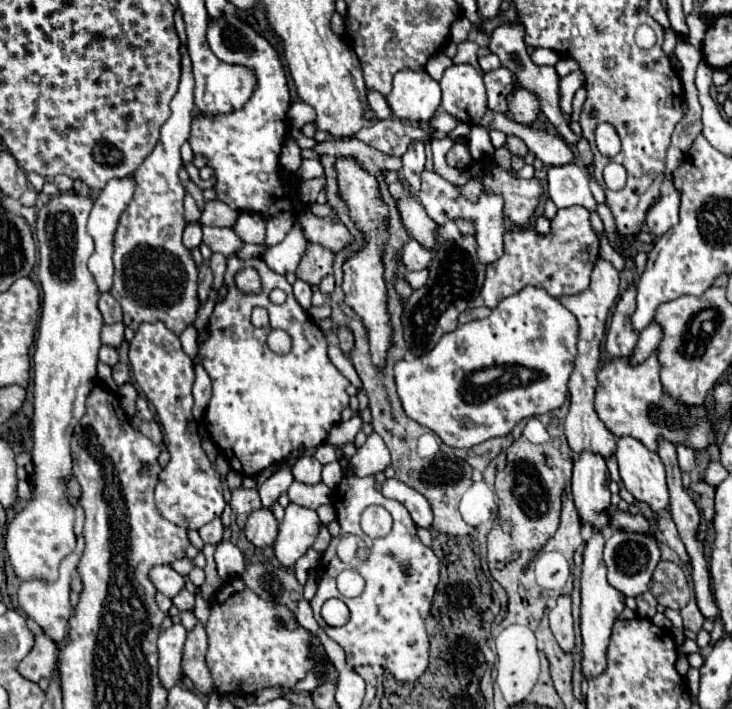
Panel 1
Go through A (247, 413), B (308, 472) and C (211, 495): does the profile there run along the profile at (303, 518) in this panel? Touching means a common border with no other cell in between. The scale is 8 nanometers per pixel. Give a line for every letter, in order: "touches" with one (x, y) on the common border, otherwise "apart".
A: apart
B: apart
C: apart

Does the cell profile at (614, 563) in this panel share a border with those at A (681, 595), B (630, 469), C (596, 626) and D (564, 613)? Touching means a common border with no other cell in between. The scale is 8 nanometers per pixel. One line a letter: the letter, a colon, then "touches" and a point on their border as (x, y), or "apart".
A: touches (652, 574)
B: apart
C: touches (607, 570)
D: apart

